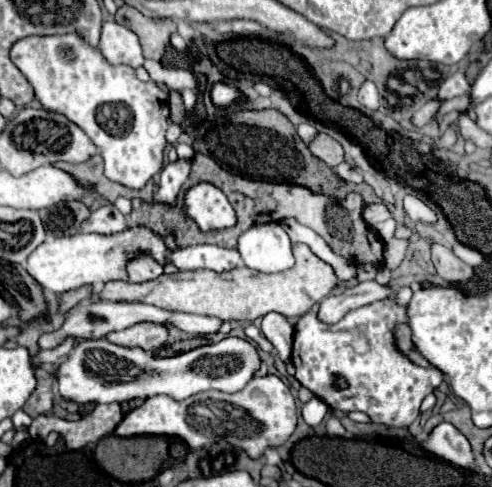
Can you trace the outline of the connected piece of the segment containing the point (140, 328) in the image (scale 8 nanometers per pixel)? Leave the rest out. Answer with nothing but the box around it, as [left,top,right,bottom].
[107,323,169,351]

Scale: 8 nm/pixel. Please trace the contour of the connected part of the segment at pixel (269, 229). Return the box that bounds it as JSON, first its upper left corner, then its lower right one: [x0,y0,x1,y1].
[237,223,295,273]

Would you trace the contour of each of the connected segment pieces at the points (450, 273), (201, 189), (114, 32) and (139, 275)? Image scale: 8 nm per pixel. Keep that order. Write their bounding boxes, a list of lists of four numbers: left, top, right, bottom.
[[431,241,473,283],[183,181,237,231],[99,19,143,67],[127,255,163,283]]

